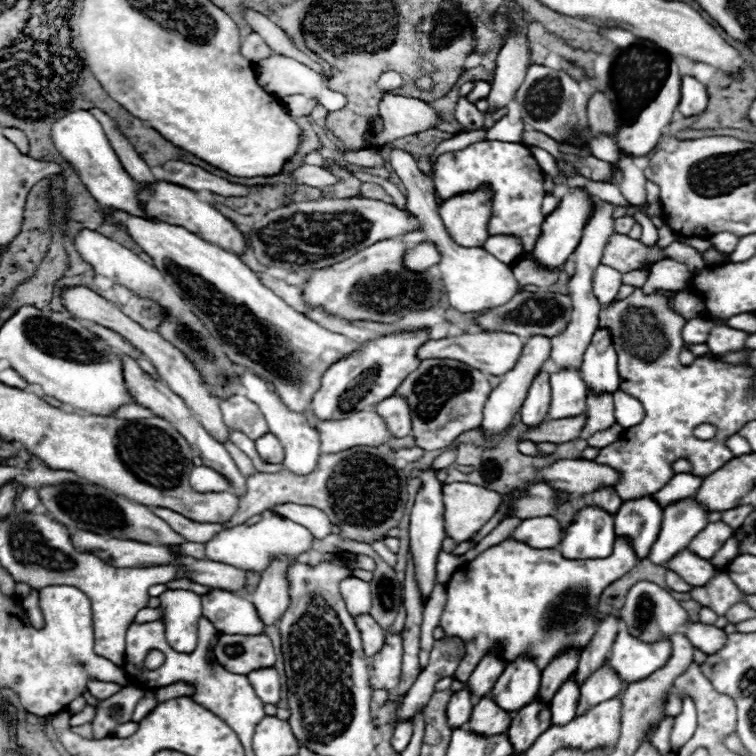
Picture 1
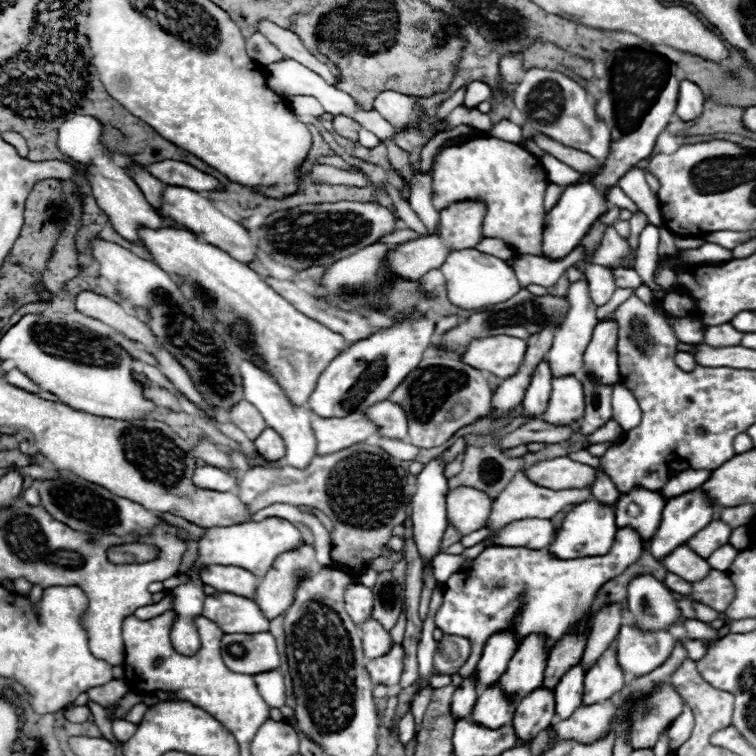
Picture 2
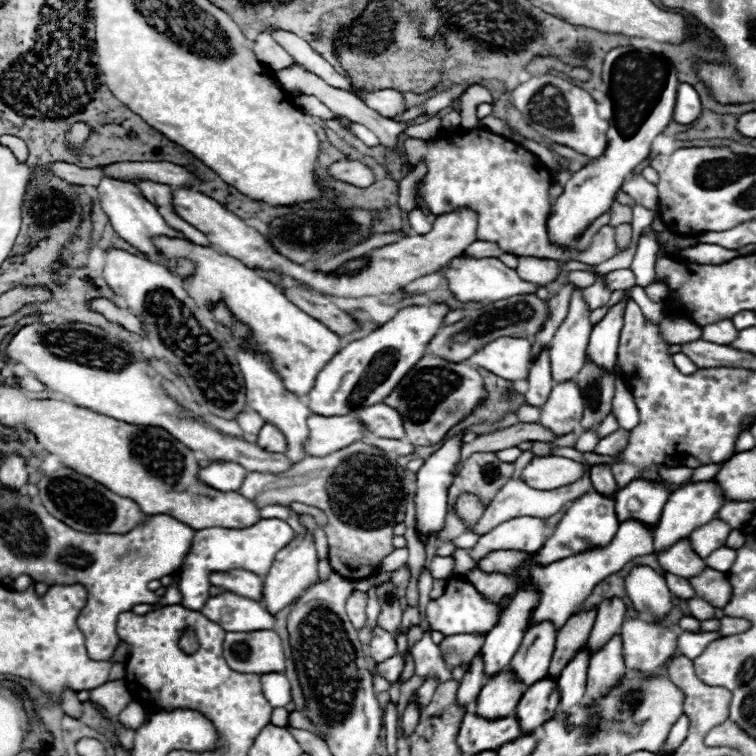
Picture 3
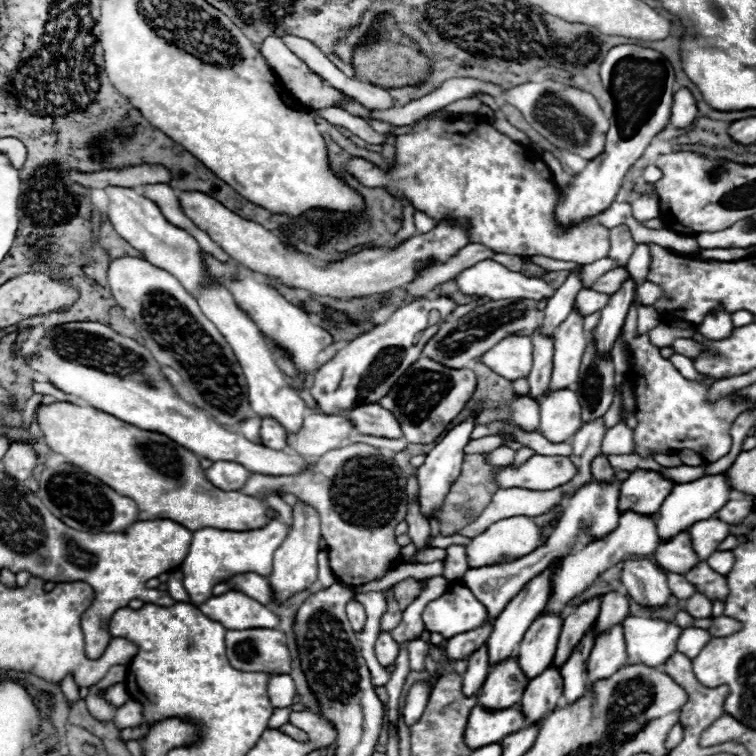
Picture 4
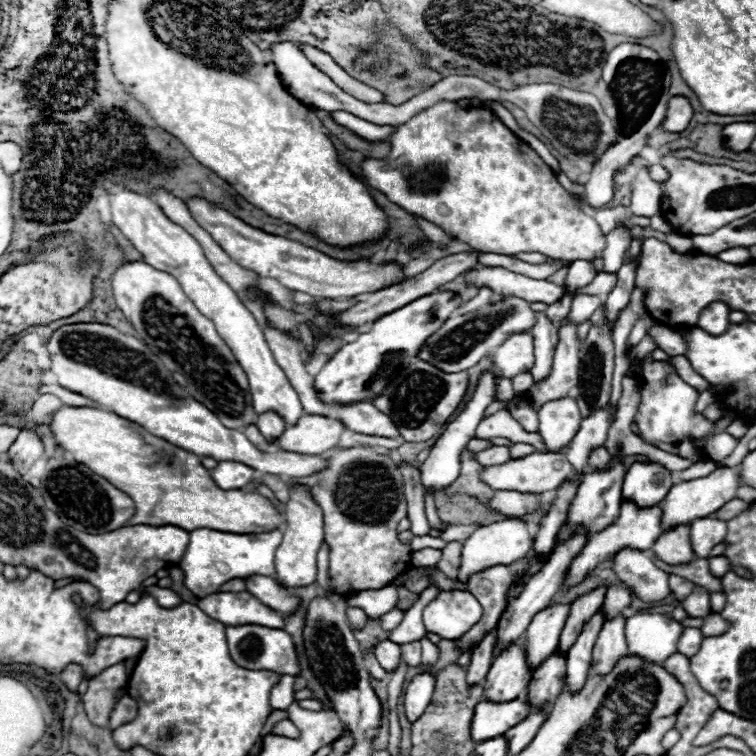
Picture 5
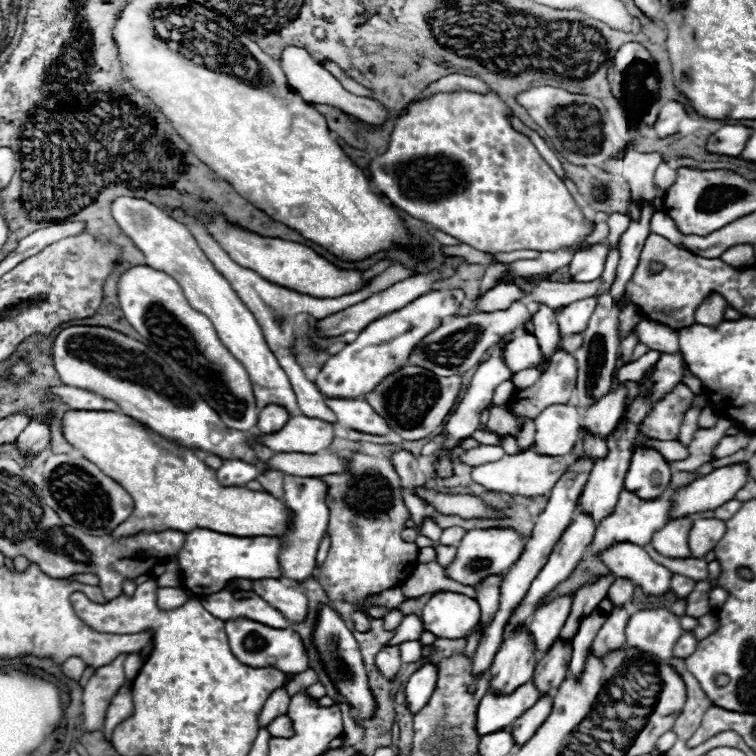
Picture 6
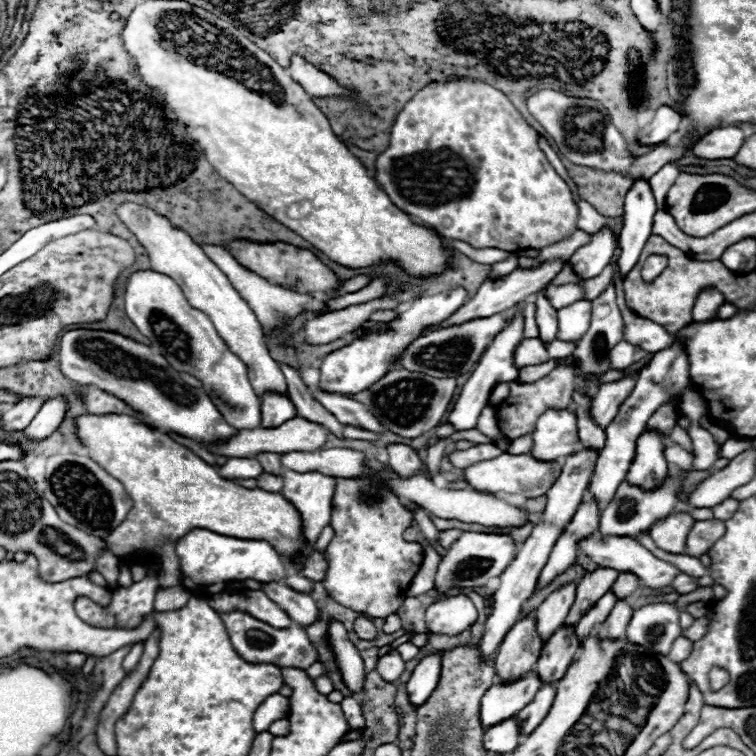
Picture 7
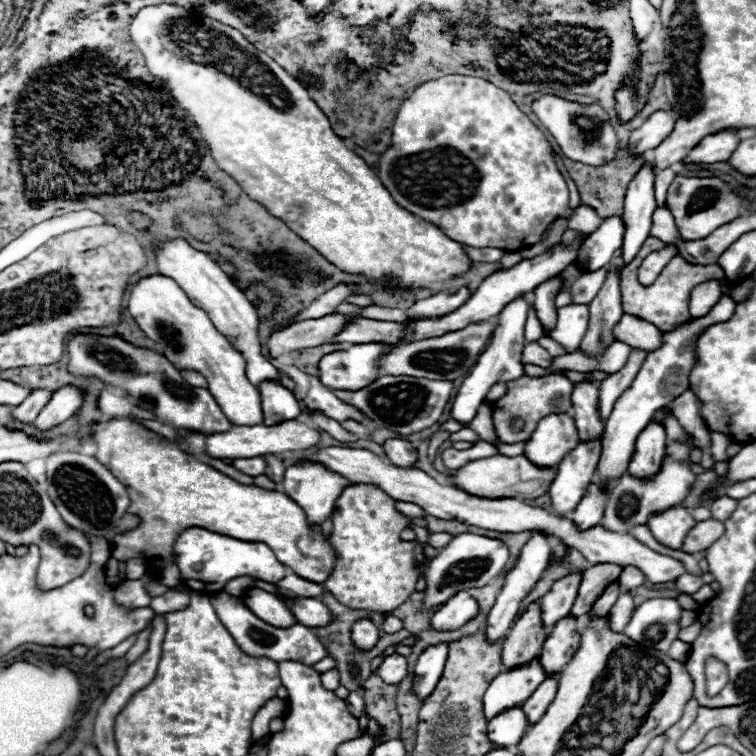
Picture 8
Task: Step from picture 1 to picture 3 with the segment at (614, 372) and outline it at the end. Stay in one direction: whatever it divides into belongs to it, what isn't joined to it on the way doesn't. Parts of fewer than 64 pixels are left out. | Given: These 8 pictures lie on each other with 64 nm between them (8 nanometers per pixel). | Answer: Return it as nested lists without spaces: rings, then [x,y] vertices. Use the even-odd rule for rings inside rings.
[[[624,298],[620,304],[610,308],[610,312],[592,328],[590,342],[586,356],[596,366],[614,372],[616,370],[616,348],[618,348],[618,336],[622,328],[622,310],[628,298]]]

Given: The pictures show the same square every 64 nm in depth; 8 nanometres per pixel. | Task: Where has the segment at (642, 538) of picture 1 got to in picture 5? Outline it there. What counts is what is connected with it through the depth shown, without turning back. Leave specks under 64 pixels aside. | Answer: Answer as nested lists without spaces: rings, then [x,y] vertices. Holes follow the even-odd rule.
[[[636,462],[624,476],[622,498],[634,502],[640,508],[656,506],[664,500],[672,488],[672,474],[660,464],[640,464]]]

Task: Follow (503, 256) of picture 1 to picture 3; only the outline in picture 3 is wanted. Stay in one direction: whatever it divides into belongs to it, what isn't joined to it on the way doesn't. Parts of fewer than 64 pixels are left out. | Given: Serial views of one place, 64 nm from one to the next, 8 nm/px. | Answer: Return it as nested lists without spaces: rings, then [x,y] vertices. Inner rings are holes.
[[[476,240],[474,244],[470,244],[466,250],[464,250],[466,256],[502,256],[504,252],[498,248],[498,244],[494,242],[484,242],[484,240]]]

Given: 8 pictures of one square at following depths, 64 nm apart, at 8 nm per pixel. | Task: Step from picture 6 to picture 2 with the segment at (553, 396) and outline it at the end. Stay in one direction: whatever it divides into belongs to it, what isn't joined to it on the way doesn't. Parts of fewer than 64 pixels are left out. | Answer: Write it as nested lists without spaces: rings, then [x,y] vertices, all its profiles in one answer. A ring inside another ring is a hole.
[[[582,274],[580,280],[572,282],[572,284],[568,286],[566,298],[568,298],[568,302],[572,304],[572,308],[570,308],[570,312],[568,312],[564,324],[554,332],[554,342],[552,342],[552,348],[550,348],[548,358],[546,358],[548,364],[550,364],[550,368],[552,368],[552,374],[554,374],[554,376],[568,376],[568,372],[578,374],[578,372],[582,370],[584,350],[586,350],[586,346],[588,346],[588,342],[590,342],[590,338],[592,338],[592,330],[594,330],[596,324],[600,322],[600,320],[596,318],[596,308],[598,308],[598,306],[596,306],[596,304],[592,302],[592,298],[590,298],[588,280],[586,280],[584,274]]]

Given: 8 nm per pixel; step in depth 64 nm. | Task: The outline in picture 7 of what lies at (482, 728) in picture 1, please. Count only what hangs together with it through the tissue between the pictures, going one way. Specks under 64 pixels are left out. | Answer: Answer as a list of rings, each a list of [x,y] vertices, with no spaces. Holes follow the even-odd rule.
[[[534,618],[518,620],[504,636],[496,654],[496,676],[500,682],[514,682],[534,670],[542,650],[542,640],[536,632]]]

